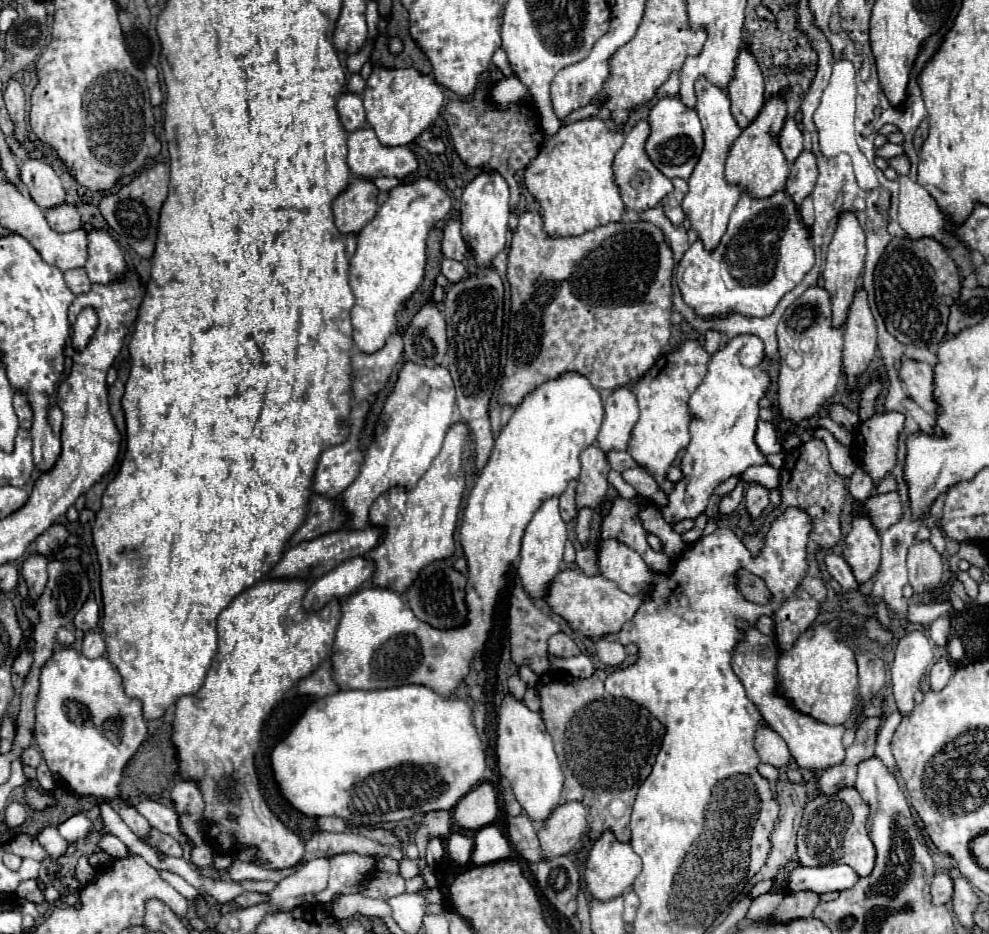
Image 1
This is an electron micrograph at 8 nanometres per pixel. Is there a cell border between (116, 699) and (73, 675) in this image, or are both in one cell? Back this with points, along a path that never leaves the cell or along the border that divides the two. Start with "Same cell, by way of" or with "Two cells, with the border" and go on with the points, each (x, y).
Same cell, by way of (74, 694)

